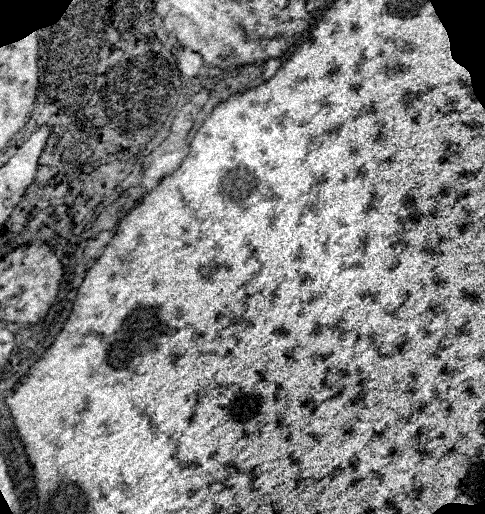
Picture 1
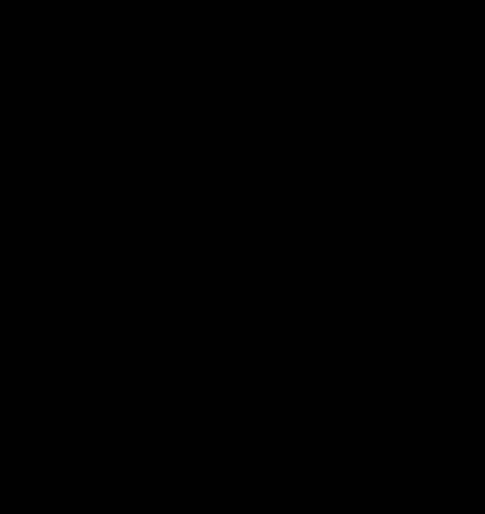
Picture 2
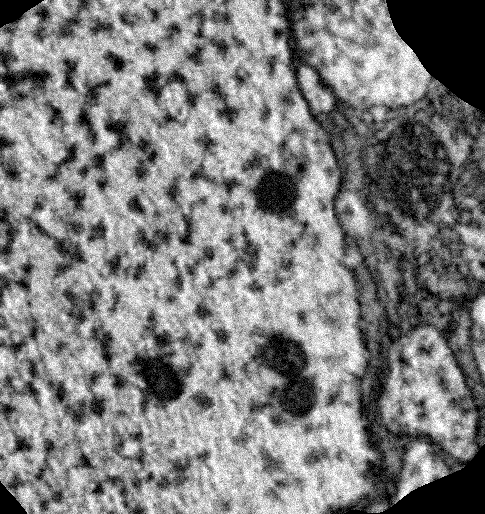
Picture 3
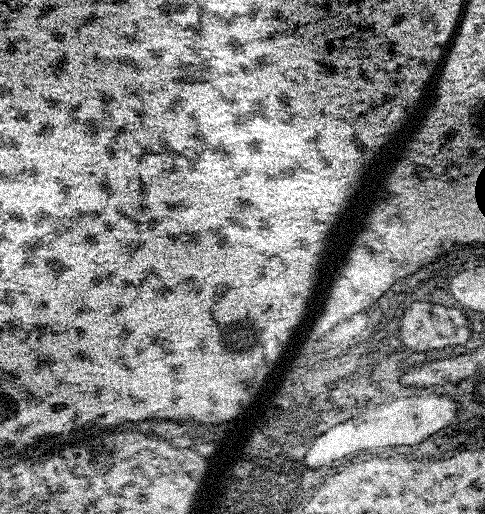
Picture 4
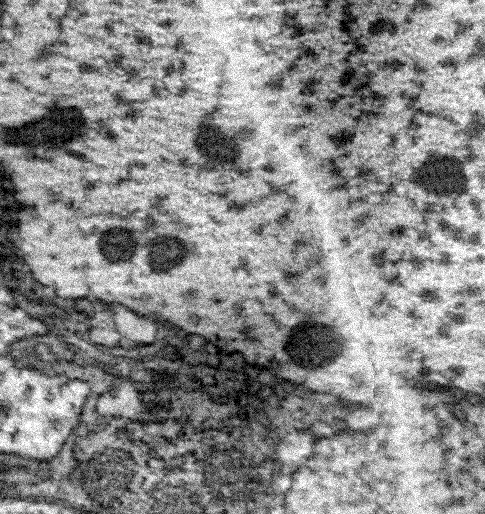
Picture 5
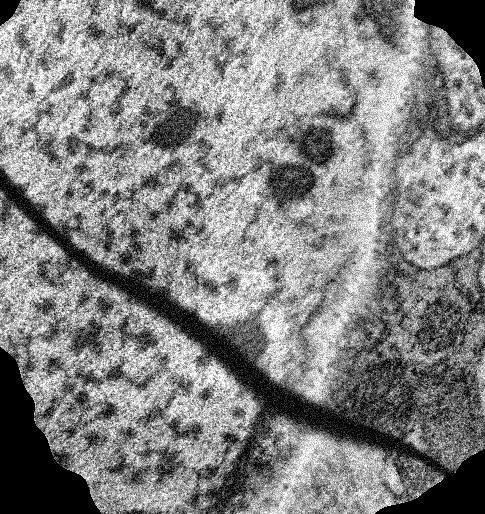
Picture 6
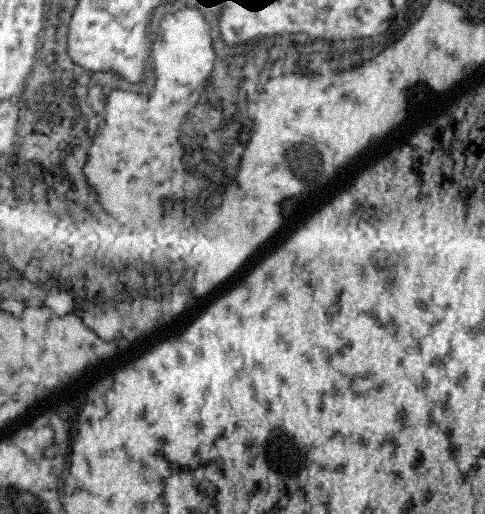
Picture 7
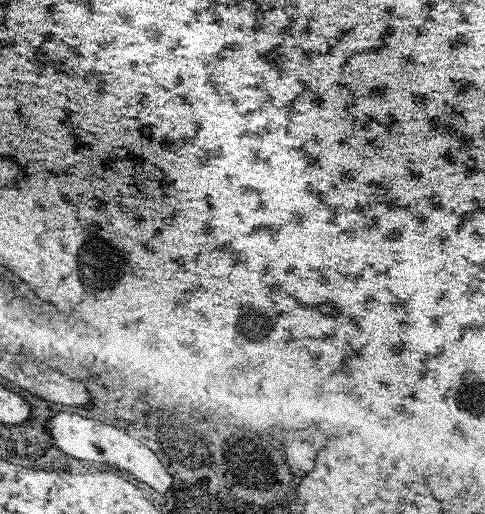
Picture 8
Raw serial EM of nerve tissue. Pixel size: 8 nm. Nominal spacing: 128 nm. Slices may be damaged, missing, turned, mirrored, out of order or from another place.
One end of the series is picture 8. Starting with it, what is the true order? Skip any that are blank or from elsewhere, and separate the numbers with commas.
8, 4, 1, 3, 6, 5, 7

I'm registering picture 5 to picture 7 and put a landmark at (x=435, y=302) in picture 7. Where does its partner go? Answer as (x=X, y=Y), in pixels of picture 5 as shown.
(x=280, y=72)

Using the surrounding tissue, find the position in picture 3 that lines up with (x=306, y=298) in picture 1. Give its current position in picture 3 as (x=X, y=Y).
(x=166, y=262)

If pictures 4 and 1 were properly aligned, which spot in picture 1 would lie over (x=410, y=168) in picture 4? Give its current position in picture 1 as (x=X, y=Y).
(x=102, y=418)

